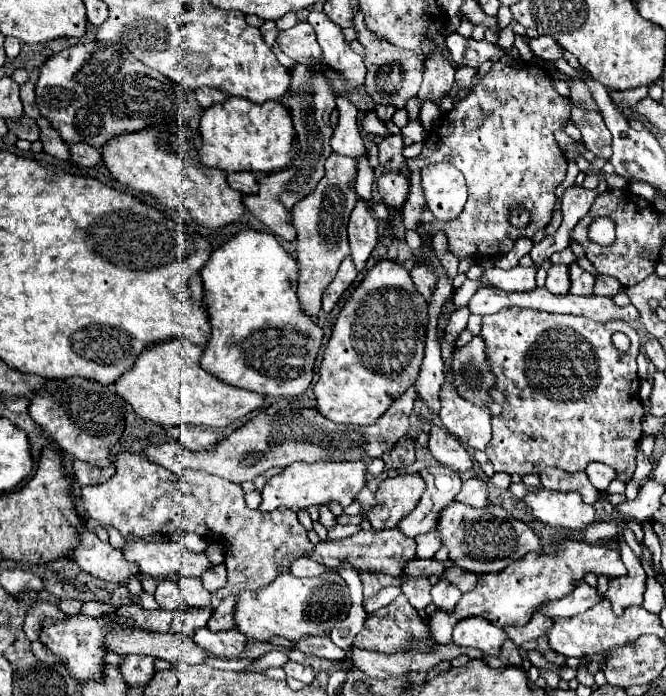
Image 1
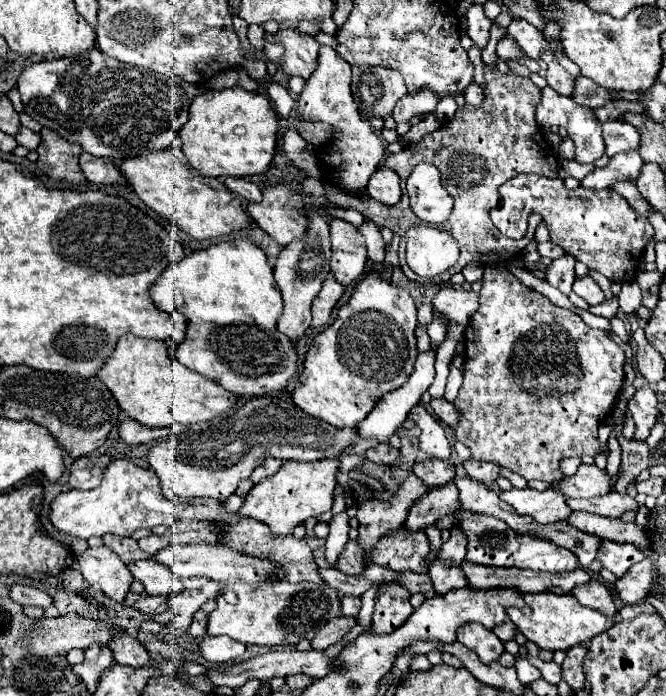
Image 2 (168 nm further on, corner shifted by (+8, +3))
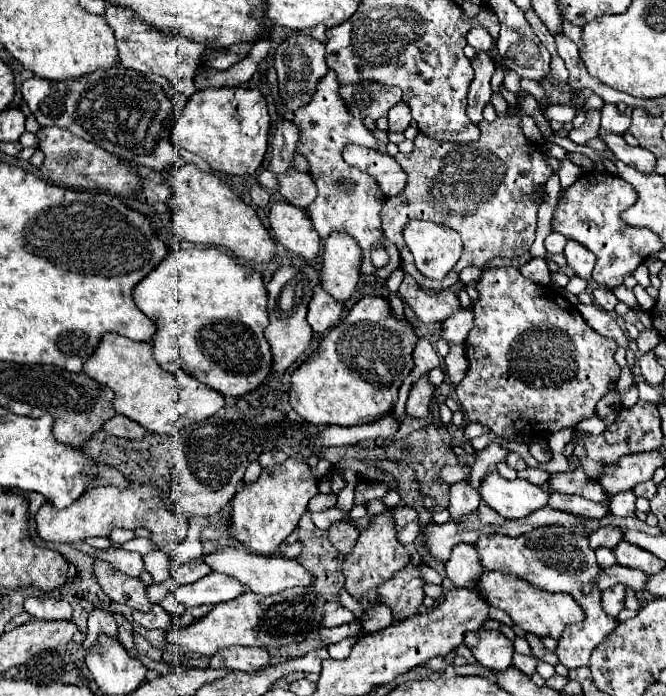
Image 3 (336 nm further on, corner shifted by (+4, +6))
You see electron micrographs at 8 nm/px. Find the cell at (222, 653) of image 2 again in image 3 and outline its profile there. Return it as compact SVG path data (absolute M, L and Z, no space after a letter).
M234 645L230 649L220 649L220 653L210 657L210 667L226 667L232 671L256 671L270 661L270 655L262 647L242 647Z

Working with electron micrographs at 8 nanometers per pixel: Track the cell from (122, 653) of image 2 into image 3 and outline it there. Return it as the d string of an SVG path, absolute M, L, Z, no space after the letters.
M114 615L116 617L116 623L118 623L118 641L122 643L122 647L126 651L132 651L134 647L134 641L132 641L132 625L126 617L122 615Z

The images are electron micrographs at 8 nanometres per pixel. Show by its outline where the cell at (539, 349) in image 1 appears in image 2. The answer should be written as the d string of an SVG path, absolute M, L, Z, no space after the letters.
M492 264L486 266L484 276L482 276L482 290L480 290L480 308L474 312L468 328L464 330L464 382L460 386L458 398L456 398L456 408L460 412L460 424L456 426L456 440L462 442L464 446L470 448L474 460L484 460L484 462L496 462L508 470L518 472L526 480L544 480L544 482L556 482L562 478L562 472L558 468L558 462L562 458L572 458L572 456L596 456L600 452L598 446L598 428L606 420L606 416L614 410L616 398L620 394L620 388L624 384L624 350L608 336L606 330L594 330L582 322L578 314L572 310L560 308L552 304L546 296L542 296L536 290L526 288L506 266L502 264Z

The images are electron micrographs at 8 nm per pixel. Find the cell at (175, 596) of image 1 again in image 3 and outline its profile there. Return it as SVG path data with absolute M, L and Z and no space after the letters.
M154 605L148 613L134 611L132 619L146 629L168 629L170 627L170 615L166 613L162 605Z

